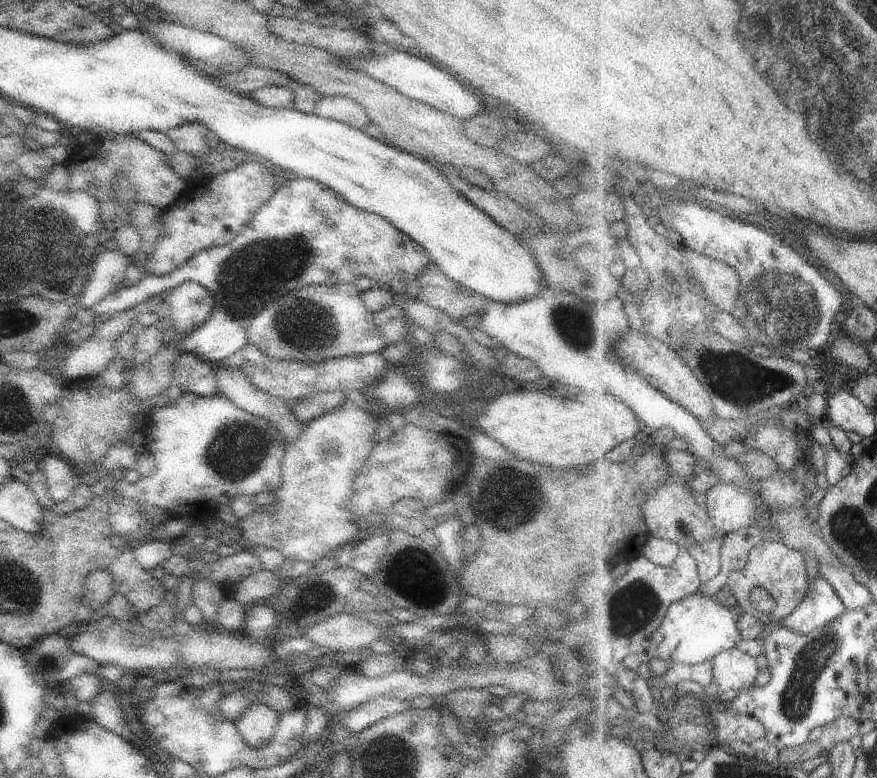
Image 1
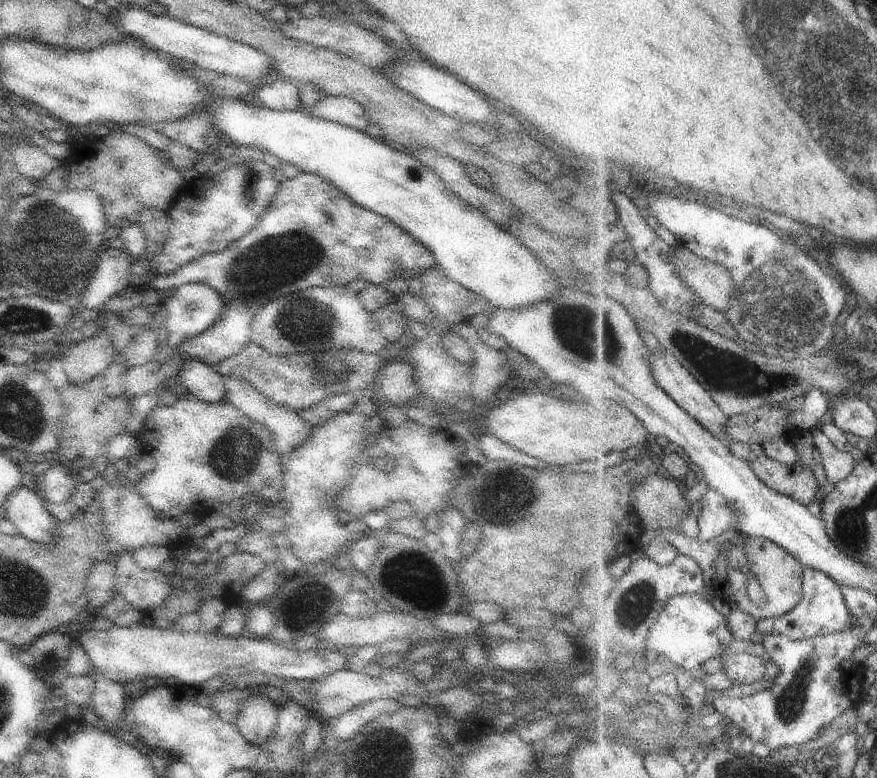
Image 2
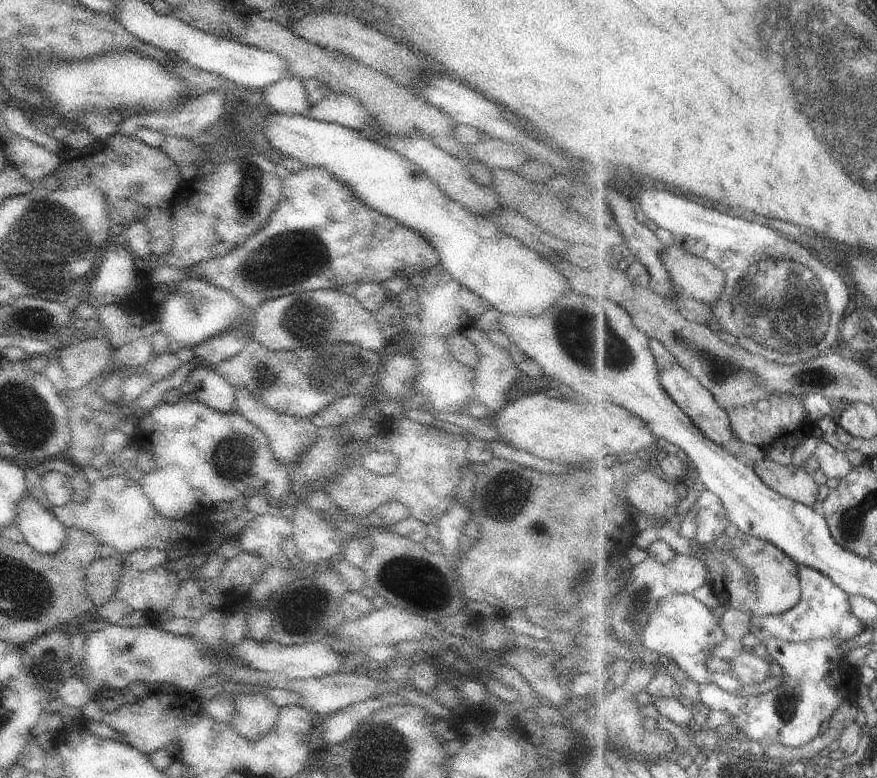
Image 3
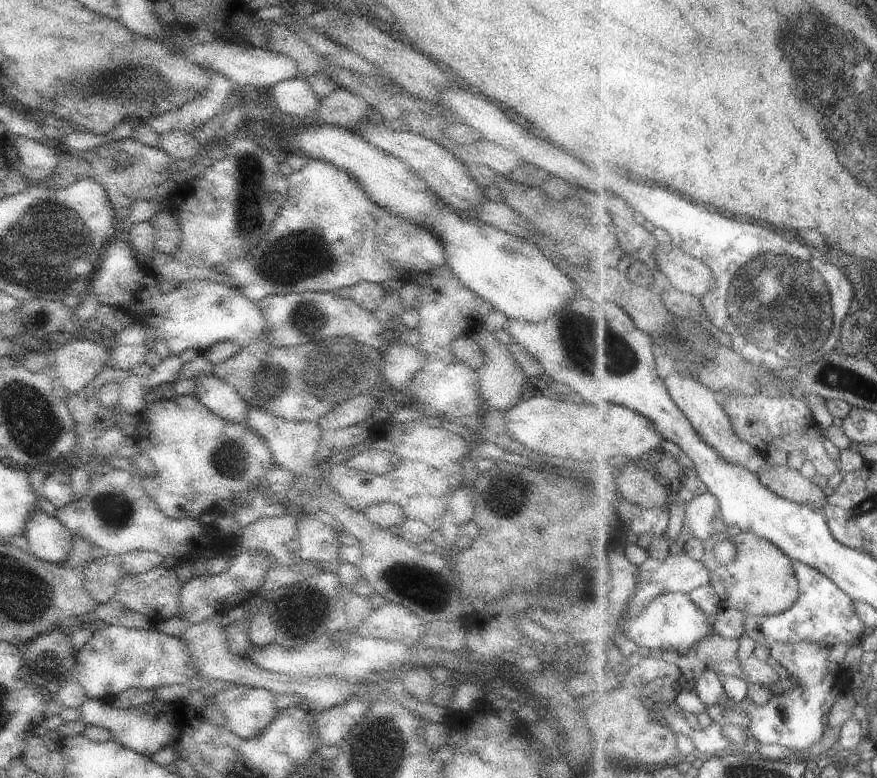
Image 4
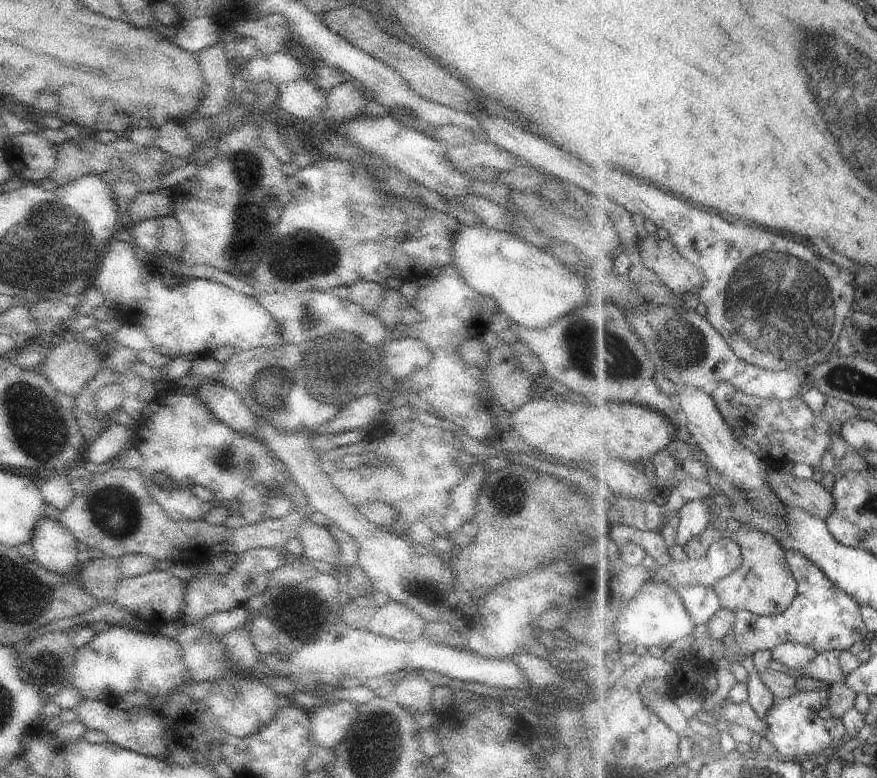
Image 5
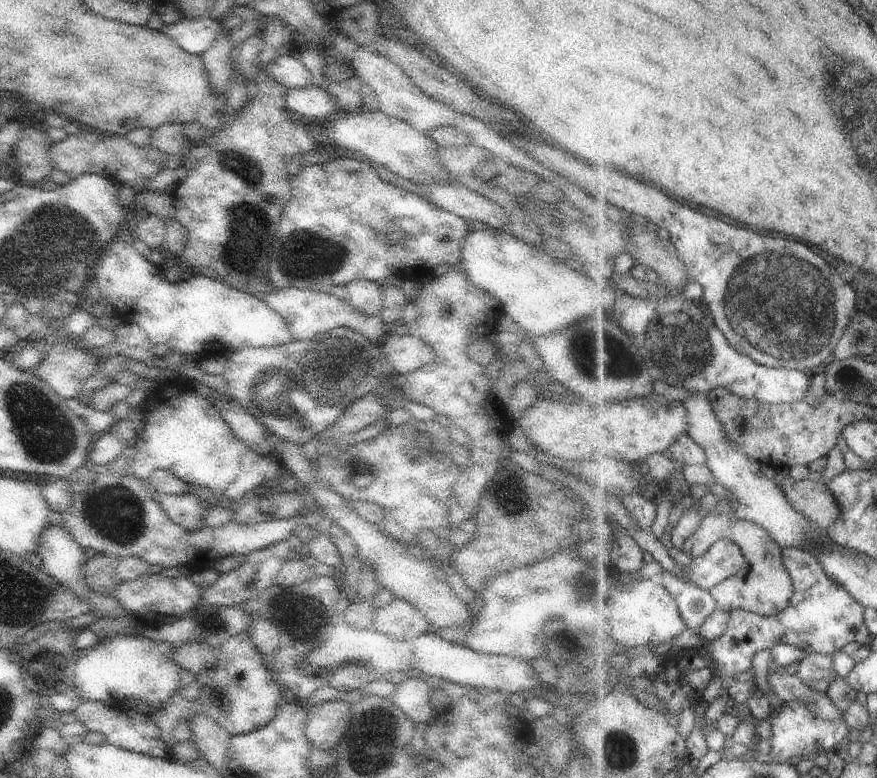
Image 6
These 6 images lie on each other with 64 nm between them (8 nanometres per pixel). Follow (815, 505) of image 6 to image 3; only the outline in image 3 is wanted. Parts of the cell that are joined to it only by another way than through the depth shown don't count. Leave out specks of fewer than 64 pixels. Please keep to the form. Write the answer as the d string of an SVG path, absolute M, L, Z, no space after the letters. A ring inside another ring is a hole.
M762 458L754 464L759 478L783 496L812 507L819 498L819 486L812 473L801 465L784 465Z

